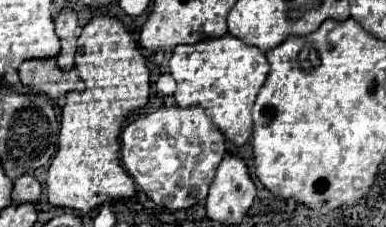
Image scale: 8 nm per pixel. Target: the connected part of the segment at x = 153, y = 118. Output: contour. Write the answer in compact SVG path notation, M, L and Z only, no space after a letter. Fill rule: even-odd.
M161 105L151 113L139 115L121 133L121 159L127 173L133 177L135 185L141 191L145 191L157 205L167 209L187 209L205 199L223 155L225 155L225 137L211 123L207 111L203 111L201 107Z

